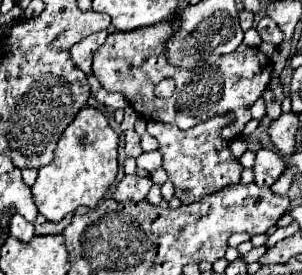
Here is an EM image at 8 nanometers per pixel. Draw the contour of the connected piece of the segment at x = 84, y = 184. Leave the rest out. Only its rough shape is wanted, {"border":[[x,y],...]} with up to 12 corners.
{"border":[[84,105],[30,187],[58,223],[118,173],[118,135]]}

